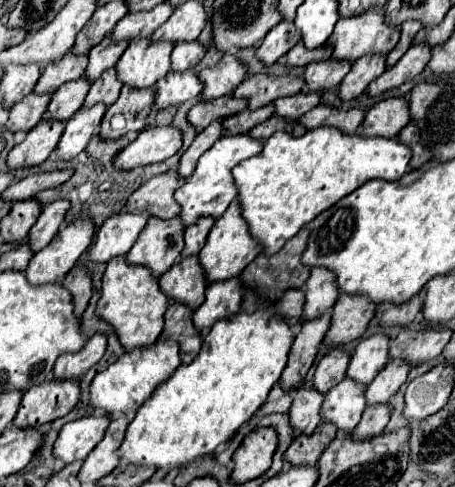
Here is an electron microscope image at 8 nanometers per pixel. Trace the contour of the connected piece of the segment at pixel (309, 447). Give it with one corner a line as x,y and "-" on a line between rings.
320,423
312,435
298,435
288,451
284,453
284,461
290,465
316,465
324,449
336,437
336,427
332,423

